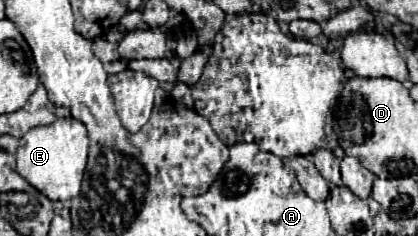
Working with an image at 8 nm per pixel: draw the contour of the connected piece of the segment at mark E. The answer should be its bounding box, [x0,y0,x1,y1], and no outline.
[16,117,88,201]

